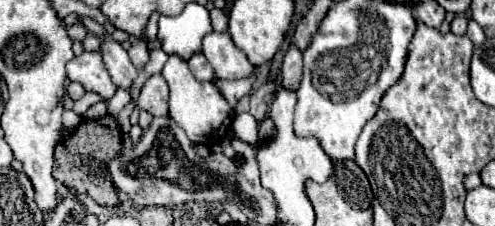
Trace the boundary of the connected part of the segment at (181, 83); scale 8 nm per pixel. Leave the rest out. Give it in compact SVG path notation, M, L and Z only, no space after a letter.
M172 54L168 58L166 66L162 68L162 76L166 78L170 88L170 116L178 122L178 126L184 128L184 132L194 144L202 144L202 146L218 144L226 134L228 122L232 122L234 110L222 96L216 82L198 82L190 74L188 64L178 54Z

